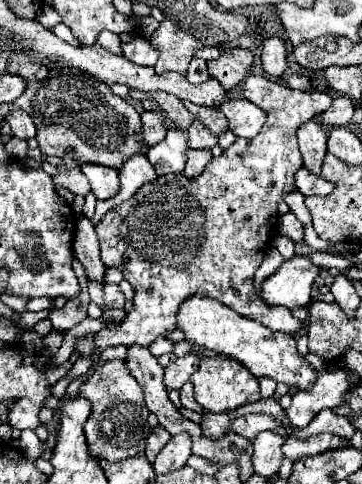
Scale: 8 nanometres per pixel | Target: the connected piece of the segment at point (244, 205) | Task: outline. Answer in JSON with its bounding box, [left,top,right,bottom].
[51,76,331,398]

